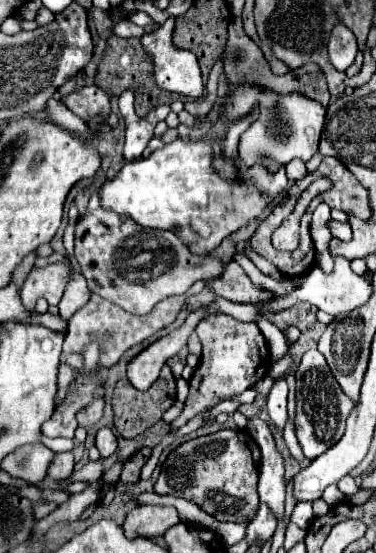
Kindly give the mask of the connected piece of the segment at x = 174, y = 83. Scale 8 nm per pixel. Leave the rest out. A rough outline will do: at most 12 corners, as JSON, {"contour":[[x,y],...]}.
{"contour":[[169,17],[143,35],[155,83],[196,99],[202,73],[191,51],[171,43]]}

